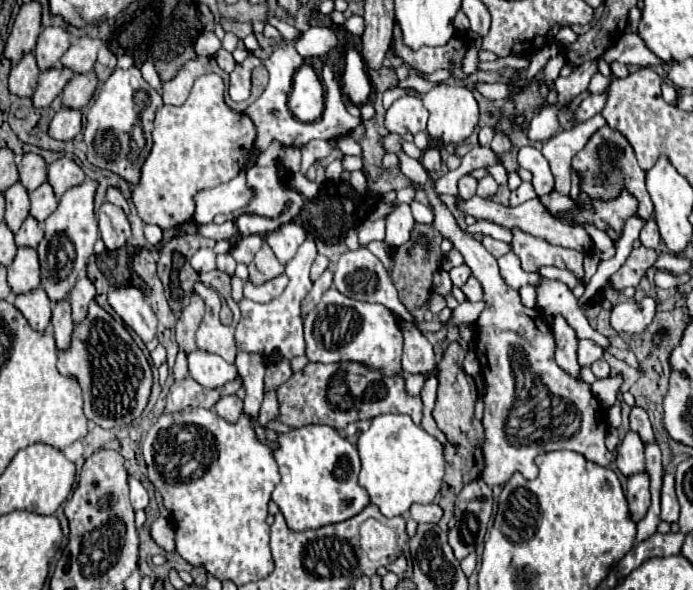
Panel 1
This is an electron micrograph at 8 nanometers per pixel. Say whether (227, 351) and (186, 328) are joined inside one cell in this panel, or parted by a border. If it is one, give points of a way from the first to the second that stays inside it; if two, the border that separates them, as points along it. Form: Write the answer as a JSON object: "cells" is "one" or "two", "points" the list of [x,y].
{"cells":"two","points":[[195,293],[201,296],[206,304],[203,321],[196,333],[196,347],[198,349]]}

